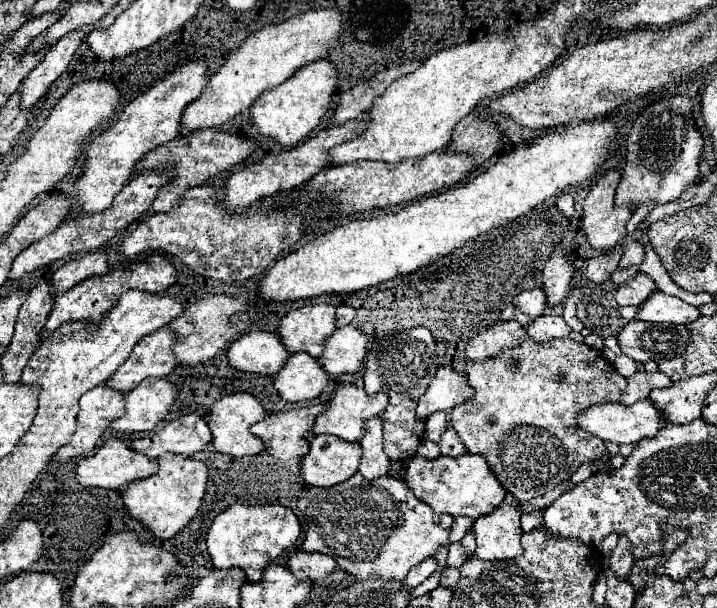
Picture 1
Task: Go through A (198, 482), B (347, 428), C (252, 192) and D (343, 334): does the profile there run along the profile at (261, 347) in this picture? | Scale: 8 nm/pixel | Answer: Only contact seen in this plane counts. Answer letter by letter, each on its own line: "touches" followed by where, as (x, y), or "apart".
A: apart
B: apart
C: apart
D: apart

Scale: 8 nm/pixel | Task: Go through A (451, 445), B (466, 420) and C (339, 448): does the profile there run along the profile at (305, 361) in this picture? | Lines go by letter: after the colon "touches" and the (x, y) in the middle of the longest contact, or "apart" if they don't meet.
A: apart
B: apart
C: apart

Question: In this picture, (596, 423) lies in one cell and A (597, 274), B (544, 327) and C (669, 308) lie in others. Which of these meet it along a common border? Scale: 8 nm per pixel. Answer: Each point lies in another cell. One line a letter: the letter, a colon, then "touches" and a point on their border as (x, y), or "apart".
A: apart
B: apart
C: apart

